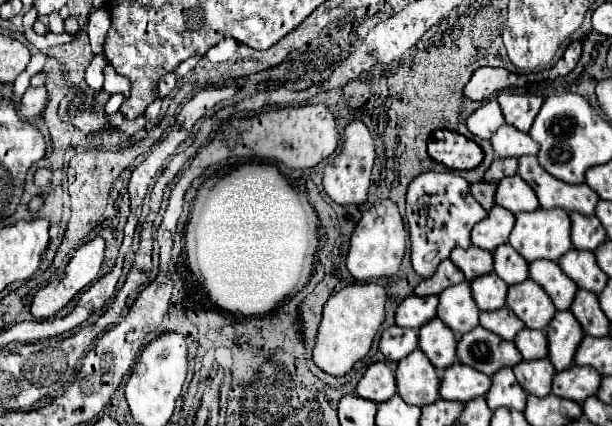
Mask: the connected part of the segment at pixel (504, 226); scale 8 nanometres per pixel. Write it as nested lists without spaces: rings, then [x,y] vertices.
[[[495,205],[489,211],[487,219],[479,221],[473,227],[471,241],[473,241],[475,247],[495,251],[499,245],[509,241],[509,235],[511,235],[513,227],[515,227],[515,215],[511,211],[499,207],[499,205]]]

